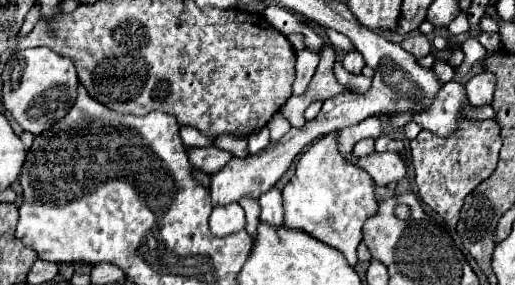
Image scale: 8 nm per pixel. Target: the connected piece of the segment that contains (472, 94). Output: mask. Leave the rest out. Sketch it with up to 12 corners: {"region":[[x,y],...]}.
{"region":[[475,74],[465,84],[471,106],[493,102],[495,76]]}

